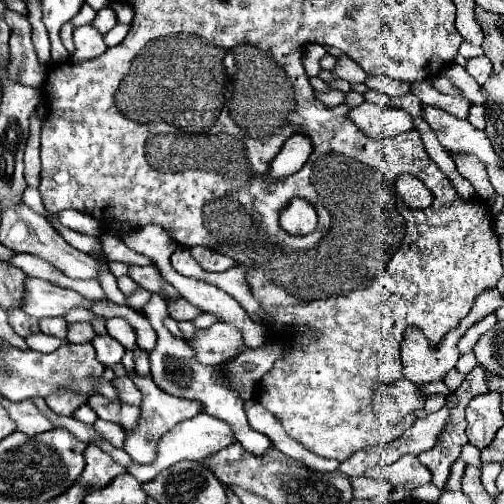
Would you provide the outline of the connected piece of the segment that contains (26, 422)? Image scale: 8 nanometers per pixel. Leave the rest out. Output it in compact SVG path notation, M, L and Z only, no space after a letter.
M4 400L4 408L10 414L10 418L16 424L16 432L24 432L28 436L36 436L40 432L52 430L52 422L44 416L42 410L36 408L36 404L32 400L26 402L10 402Z

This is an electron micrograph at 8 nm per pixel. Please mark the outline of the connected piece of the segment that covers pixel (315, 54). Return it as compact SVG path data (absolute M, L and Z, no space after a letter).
M310 44L306 46L304 50L304 70L308 76L318 76L318 72L322 70L320 68L320 58L326 54L326 50L318 44Z

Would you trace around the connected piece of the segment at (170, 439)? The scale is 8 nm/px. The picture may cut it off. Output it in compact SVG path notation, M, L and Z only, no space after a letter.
M198 414L192 420L184 420L180 424L176 424L168 434L164 434L158 442L158 454L156 460L152 462L152 466L140 466L136 462L132 462L128 466L128 474L132 474L138 482L150 482L156 474L160 474L162 470L166 470L172 464L178 464L182 460L202 460L208 458L210 454L226 448L228 444L232 444L236 438L230 430L230 426L226 426L224 422L208 416L208 414Z

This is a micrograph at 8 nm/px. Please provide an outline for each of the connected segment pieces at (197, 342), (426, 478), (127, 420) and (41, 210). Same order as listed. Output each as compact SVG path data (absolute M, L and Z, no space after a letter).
M216 322L206 330L196 330L194 338L188 340L194 346L196 358L202 364L222 364L232 360L242 344L242 334L232 324Z
M410 454L398 458L396 462L392 462L388 466L374 466L370 472L366 472L366 476L376 478L376 480L384 480L392 488L410 486L410 490L430 482L430 470L426 470L426 466L422 466L418 462L418 458L410 456Z
M94 394L94 398L88 400L88 406L98 414L102 420L110 420L114 424L120 424L122 428L134 428L140 416L138 406L130 406L124 402L110 402L102 394Z
M28 188L26 192L24 192L24 204L26 206L30 206L34 212L38 212L38 214L42 214L42 216L50 216L48 214L48 210L44 208L44 204L42 204L42 198L40 198L40 192L38 192L38 188Z

